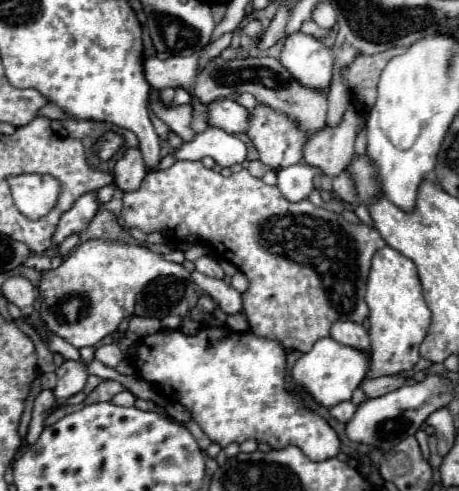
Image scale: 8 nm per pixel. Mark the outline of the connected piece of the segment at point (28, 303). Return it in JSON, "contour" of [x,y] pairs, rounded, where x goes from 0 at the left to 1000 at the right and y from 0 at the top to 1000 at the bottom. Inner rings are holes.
{"contour":[[[26,562],[4,578],[4,595],[17,607],[17,615],[35,619],[52,644],[74,640],[74,615],[78,615],[78,582],[52,566],[52,562]]]}

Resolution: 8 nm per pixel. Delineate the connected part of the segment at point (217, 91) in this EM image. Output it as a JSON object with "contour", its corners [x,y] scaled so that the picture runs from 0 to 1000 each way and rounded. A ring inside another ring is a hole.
{"contour":[[[475,114],[431,147],[423,196],[440,212],[458,212],[475,200],[501,200],[527,187],[549,191],[566,212],[584,212],[588,220],[619,228],[623,236],[645,244],[671,277],[680,277],[684,269],[710,257],[710,220],[715,220],[710,187],[658,175],[601,118],[575,114],[575,118],[536,118],[536,122],[484,122]]]}

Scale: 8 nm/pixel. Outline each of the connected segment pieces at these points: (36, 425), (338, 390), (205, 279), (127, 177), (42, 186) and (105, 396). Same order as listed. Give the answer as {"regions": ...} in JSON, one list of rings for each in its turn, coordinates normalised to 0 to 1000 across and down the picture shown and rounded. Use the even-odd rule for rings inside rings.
{"regions":[[[[92,794],[78,815],[74,815],[74,835],[70,835],[70,855],[65,855],[65,868],[61,868],[61,904],[74,904],[87,888],[87,880],[96,876],[96,855],[100,847],[126,827],[122,819],[122,807],[113,794]]],[[[697,688],[684,709],[649,729],[636,749],[636,770],[662,786],[702,827],[723,831],[767,811],[767,798],[789,782],[806,745],[806,721],[767,705],[736,701],[728,688]]],[[[418,554],[418,570],[427,574],[431,587],[440,587],[453,603],[462,603],[471,611],[475,623],[484,623],[484,631],[492,640],[519,640],[527,631],[527,611],[523,611],[523,595],[514,595],[492,570],[475,570],[475,566],[458,566],[449,558],[436,554]]],[[[279,301],[270,310],[270,318],[253,330],[248,338],[248,375],[266,387],[266,391],[283,391],[283,387],[301,387],[314,358],[318,358],[318,338],[314,326],[305,318],[301,301]]],[[[39,354],[17,375],[35,424],[65,448],[100,440],[131,399],[131,371],[109,354]]],[[[227,774],[227,778],[218,778],[218,782],[187,807],[187,823],[235,819],[235,815],[244,815],[248,802],[257,802],[257,798],[266,798],[266,794],[275,794],[275,790],[270,790],[261,778],[253,778],[253,774]]]]}

